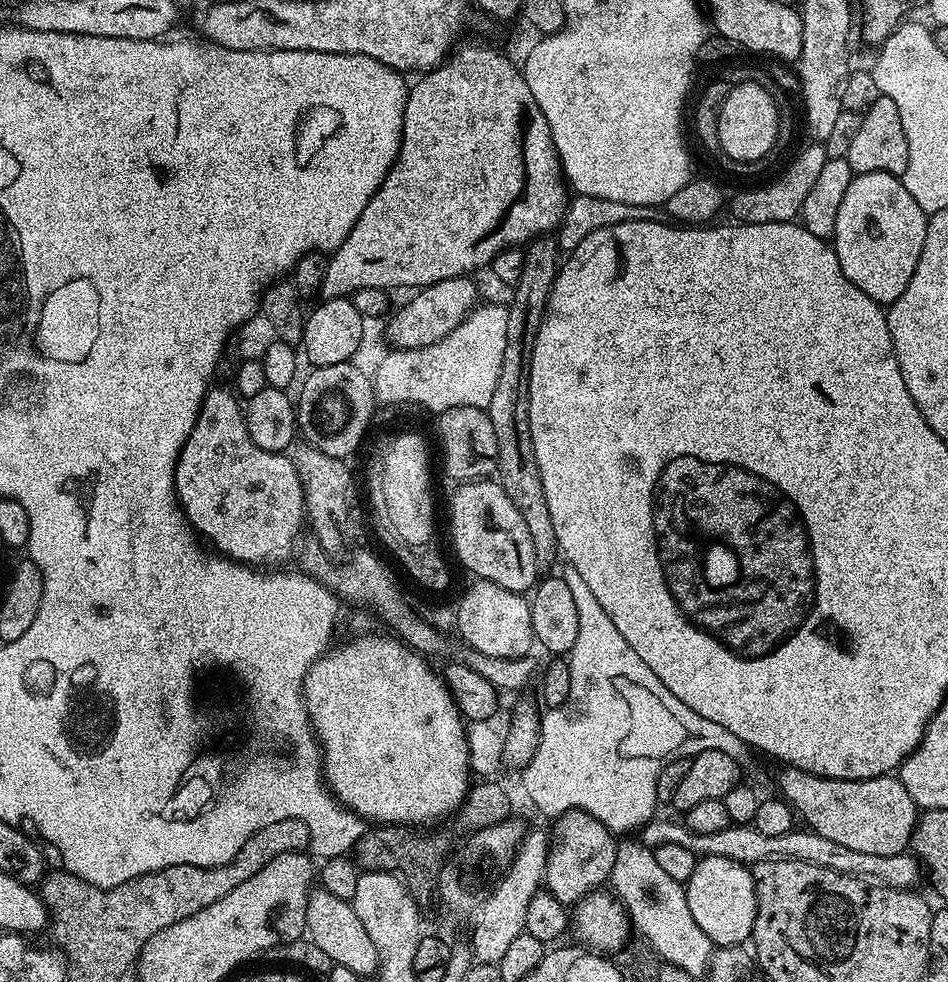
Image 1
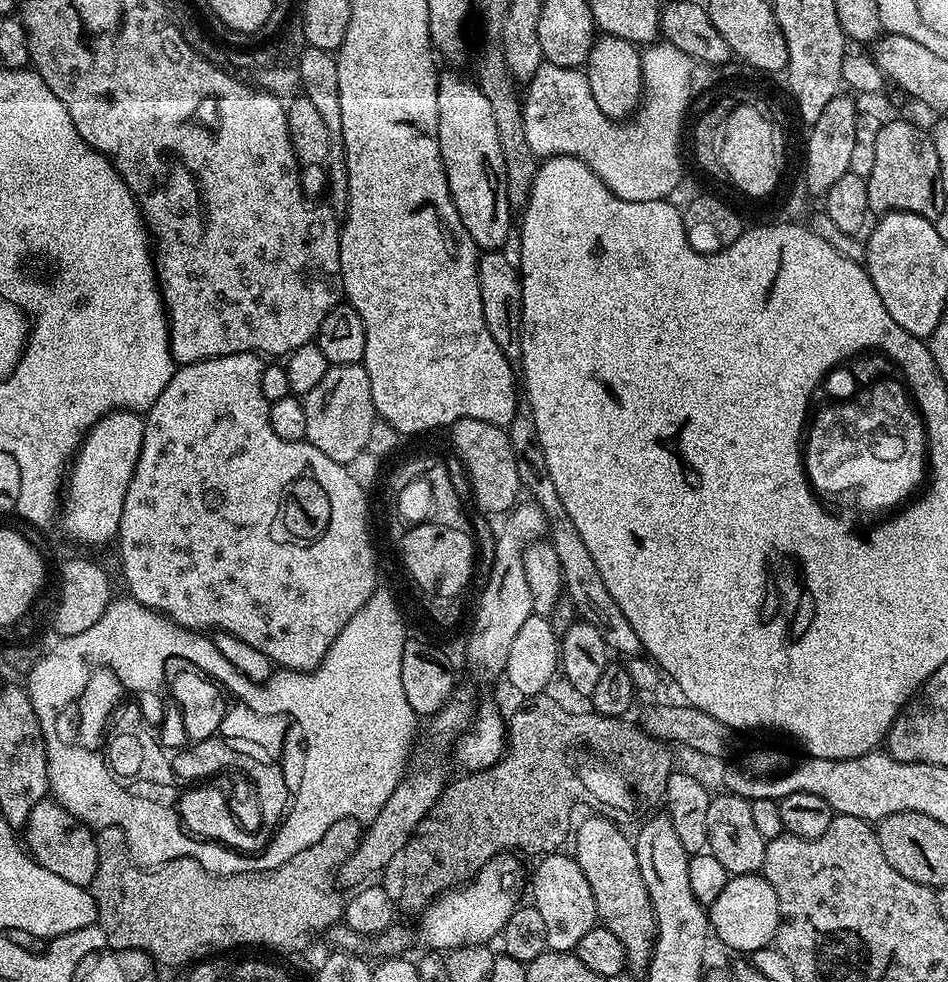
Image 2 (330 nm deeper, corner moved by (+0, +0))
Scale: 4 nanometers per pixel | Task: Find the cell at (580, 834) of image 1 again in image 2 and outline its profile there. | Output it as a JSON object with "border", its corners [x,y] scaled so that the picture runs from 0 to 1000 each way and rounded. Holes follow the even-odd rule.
{"border":[[[588,866],[579,869],[578,871],[571,871],[568,878],[570,881],[561,888],[561,914],[559,914],[560,920],[564,922],[569,931],[572,931],[573,940],[576,943],[576,947],[572,951],[572,957],[575,957],[577,964],[584,969],[603,969],[609,961],[610,955],[614,955],[618,951],[618,947],[630,944],[631,934],[629,931],[629,924],[627,923],[627,910],[622,910],[622,898],[618,898],[618,890],[614,890],[614,882],[610,882],[607,871],[599,870],[599,872],[594,872],[595,868]]]}

